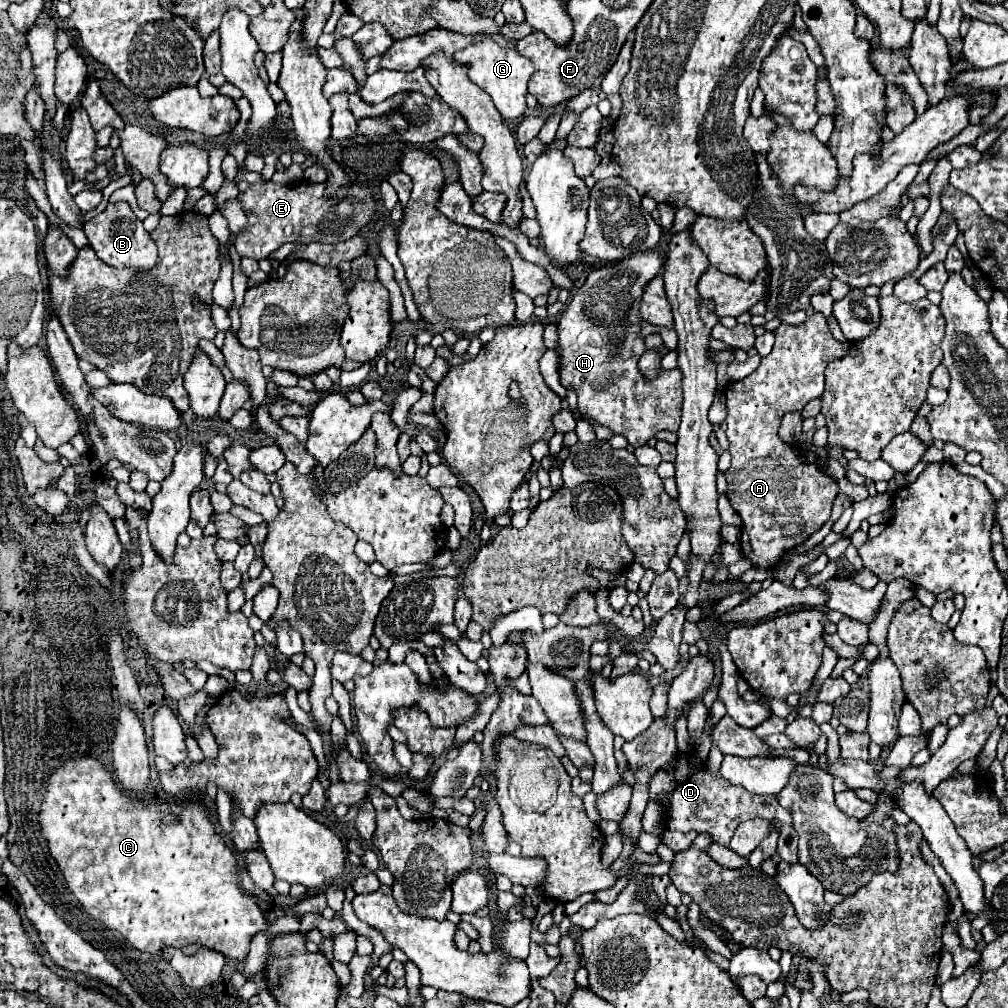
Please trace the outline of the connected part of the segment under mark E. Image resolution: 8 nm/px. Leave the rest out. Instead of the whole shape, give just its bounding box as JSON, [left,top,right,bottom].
[235,182,377,260]

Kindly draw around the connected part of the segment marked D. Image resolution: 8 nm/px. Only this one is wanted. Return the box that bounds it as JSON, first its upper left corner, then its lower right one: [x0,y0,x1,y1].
[649,756,799,862]

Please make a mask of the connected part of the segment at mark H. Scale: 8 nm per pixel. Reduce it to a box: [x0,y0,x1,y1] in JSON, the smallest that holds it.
[557,250,681,448]

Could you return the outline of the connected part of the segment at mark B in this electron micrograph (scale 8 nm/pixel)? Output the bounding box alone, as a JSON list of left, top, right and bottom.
[83,202,157,268]

